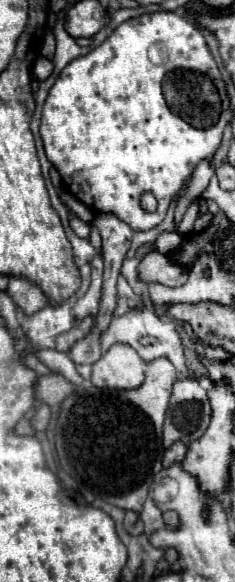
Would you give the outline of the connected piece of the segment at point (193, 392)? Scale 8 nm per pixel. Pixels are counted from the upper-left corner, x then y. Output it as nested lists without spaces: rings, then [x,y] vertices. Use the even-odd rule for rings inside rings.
[[[192,378],[176,380],[164,422],[164,448],[176,440],[196,442],[208,428],[212,418],[206,390]]]

